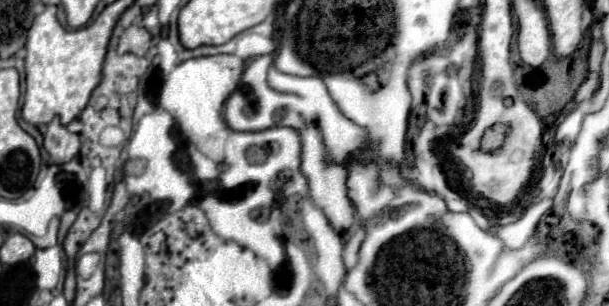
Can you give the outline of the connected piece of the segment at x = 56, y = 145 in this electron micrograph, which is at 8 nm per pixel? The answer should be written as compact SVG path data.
M55 118L49 126L47 126L47 132L45 132L45 150L49 152L51 160L55 164L65 164L69 162L71 158L75 158L79 154L79 148L81 148L81 140L79 140L79 134L73 134L69 132L61 122L59 118Z

